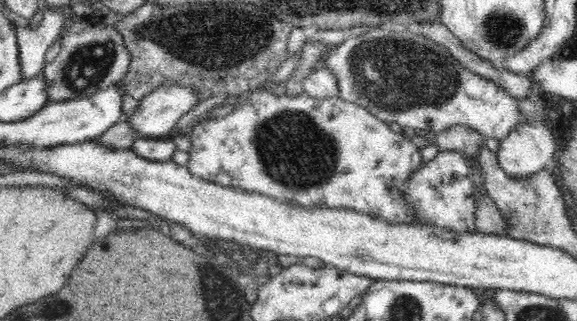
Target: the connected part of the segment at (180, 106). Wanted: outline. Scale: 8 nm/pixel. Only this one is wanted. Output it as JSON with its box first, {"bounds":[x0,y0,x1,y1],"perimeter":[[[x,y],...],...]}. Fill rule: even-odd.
{"bounds":[127,86,201,139],"perimeter":[[[164,86],[139,100],[137,109],[129,115],[127,121],[130,123],[132,130],[141,134],[141,137],[146,136],[147,139],[166,138],[170,135],[171,129],[175,127],[177,121],[188,113],[193,113],[199,103],[201,103],[199,98],[195,97],[195,93],[187,87]]]}

